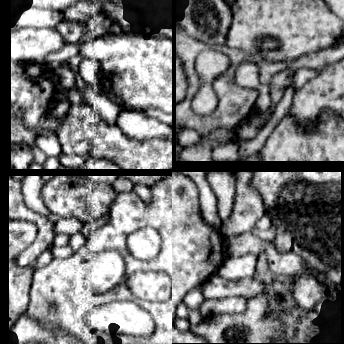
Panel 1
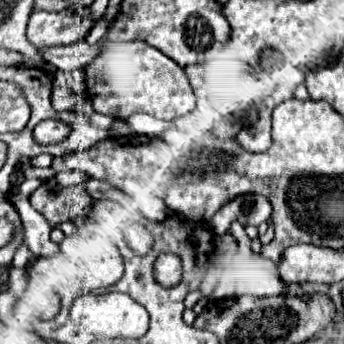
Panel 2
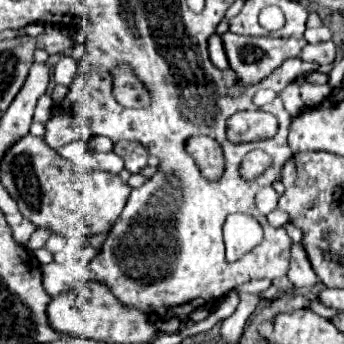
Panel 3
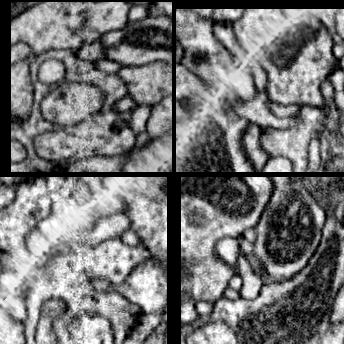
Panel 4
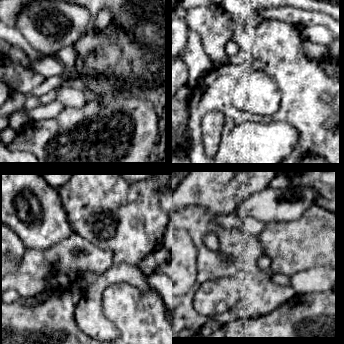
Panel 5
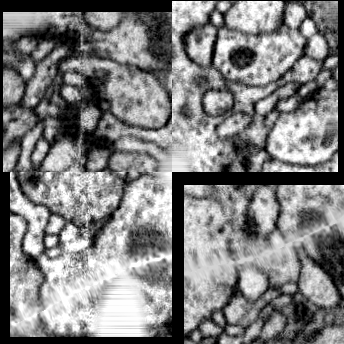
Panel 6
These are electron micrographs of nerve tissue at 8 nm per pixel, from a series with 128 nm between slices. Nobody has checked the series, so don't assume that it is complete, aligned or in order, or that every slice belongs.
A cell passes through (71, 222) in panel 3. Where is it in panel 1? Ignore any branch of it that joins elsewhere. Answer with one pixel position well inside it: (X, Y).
(66, 196)

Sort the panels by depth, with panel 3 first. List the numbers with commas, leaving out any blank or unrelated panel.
3, 6, 1, 2, 5, 4

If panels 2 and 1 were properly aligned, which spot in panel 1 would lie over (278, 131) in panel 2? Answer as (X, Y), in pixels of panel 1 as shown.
(278, 123)

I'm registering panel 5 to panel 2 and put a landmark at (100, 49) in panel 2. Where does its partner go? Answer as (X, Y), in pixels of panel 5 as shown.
(266, 209)

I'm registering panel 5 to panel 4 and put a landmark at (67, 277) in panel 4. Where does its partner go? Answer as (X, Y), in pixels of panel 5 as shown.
(235, 98)

